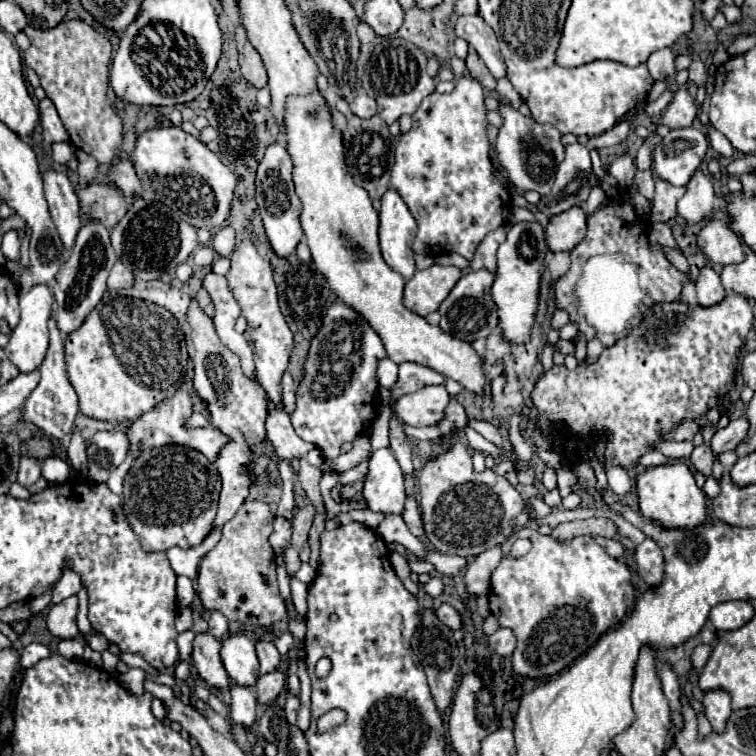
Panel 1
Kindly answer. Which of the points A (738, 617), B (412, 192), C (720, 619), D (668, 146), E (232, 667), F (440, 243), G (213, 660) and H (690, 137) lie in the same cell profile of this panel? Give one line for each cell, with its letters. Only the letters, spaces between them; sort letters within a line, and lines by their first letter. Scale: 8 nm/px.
A C
B F
D H
E
G

